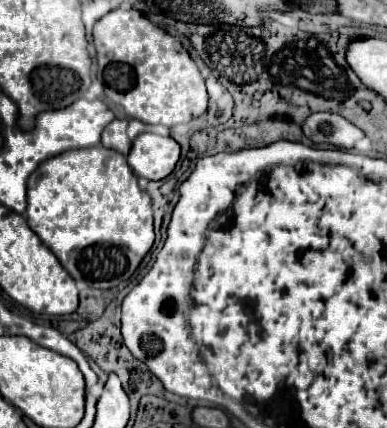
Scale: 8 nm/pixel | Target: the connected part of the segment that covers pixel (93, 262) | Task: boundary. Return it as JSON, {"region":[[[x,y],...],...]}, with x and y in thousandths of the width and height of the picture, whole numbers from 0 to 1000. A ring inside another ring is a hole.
{"region":[[[264,339],[181,348],[119,371],[72,418],[67,516],[103,563],[150,600],[160,624],[196,652],[217,652],[243,675],[289,675],[326,657],[398,568],[388,456],[357,437],[357,414],[305,353]]]}

